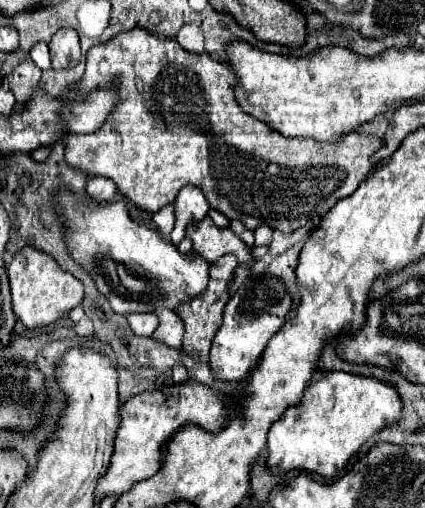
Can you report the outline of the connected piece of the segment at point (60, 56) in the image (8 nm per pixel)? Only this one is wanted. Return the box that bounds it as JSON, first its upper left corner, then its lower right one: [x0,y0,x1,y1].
[50,28,80,68]

